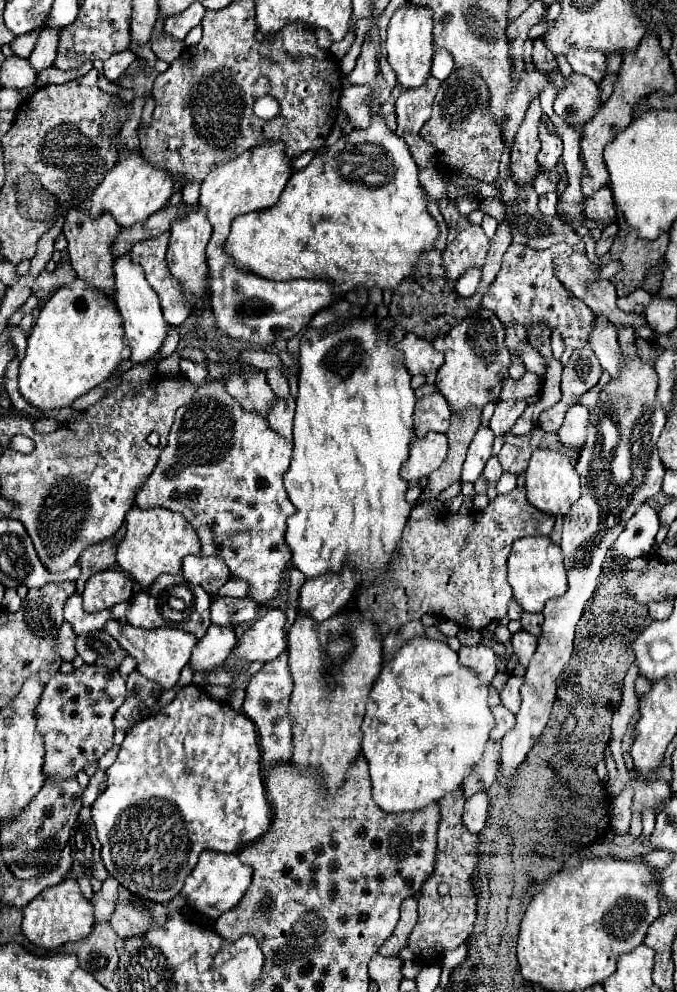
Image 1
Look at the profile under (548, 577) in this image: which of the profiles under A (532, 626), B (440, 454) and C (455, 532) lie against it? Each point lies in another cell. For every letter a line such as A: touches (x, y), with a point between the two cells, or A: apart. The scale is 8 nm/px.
A: touches (532, 612)
B: apart
C: touches (510, 552)

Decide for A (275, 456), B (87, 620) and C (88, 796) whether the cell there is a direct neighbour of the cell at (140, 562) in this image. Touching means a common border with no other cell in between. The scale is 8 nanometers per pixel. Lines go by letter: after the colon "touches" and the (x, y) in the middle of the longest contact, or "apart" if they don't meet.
A: touches (178, 513)
B: apart
C: apart

